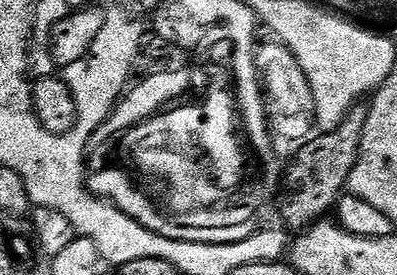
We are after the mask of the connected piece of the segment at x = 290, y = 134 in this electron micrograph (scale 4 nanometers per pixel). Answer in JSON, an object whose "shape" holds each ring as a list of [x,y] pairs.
{"shape":[[[270,42],[261,46],[255,57],[255,65],[265,87],[265,109],[269,121],[267,125],[276,138],[301,143],[310,138],[315,127],[316,113],[310,83],[289,49],[280,42]]]}

